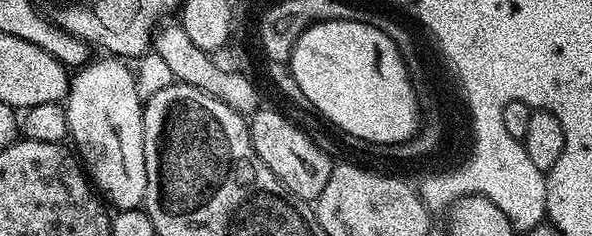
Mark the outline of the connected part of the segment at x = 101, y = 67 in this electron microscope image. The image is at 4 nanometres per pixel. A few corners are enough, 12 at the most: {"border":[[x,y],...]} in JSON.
{"border":[[94,57],[70,77],[68,137],[98,195],[147,192],[143,94],[130,63]]}

